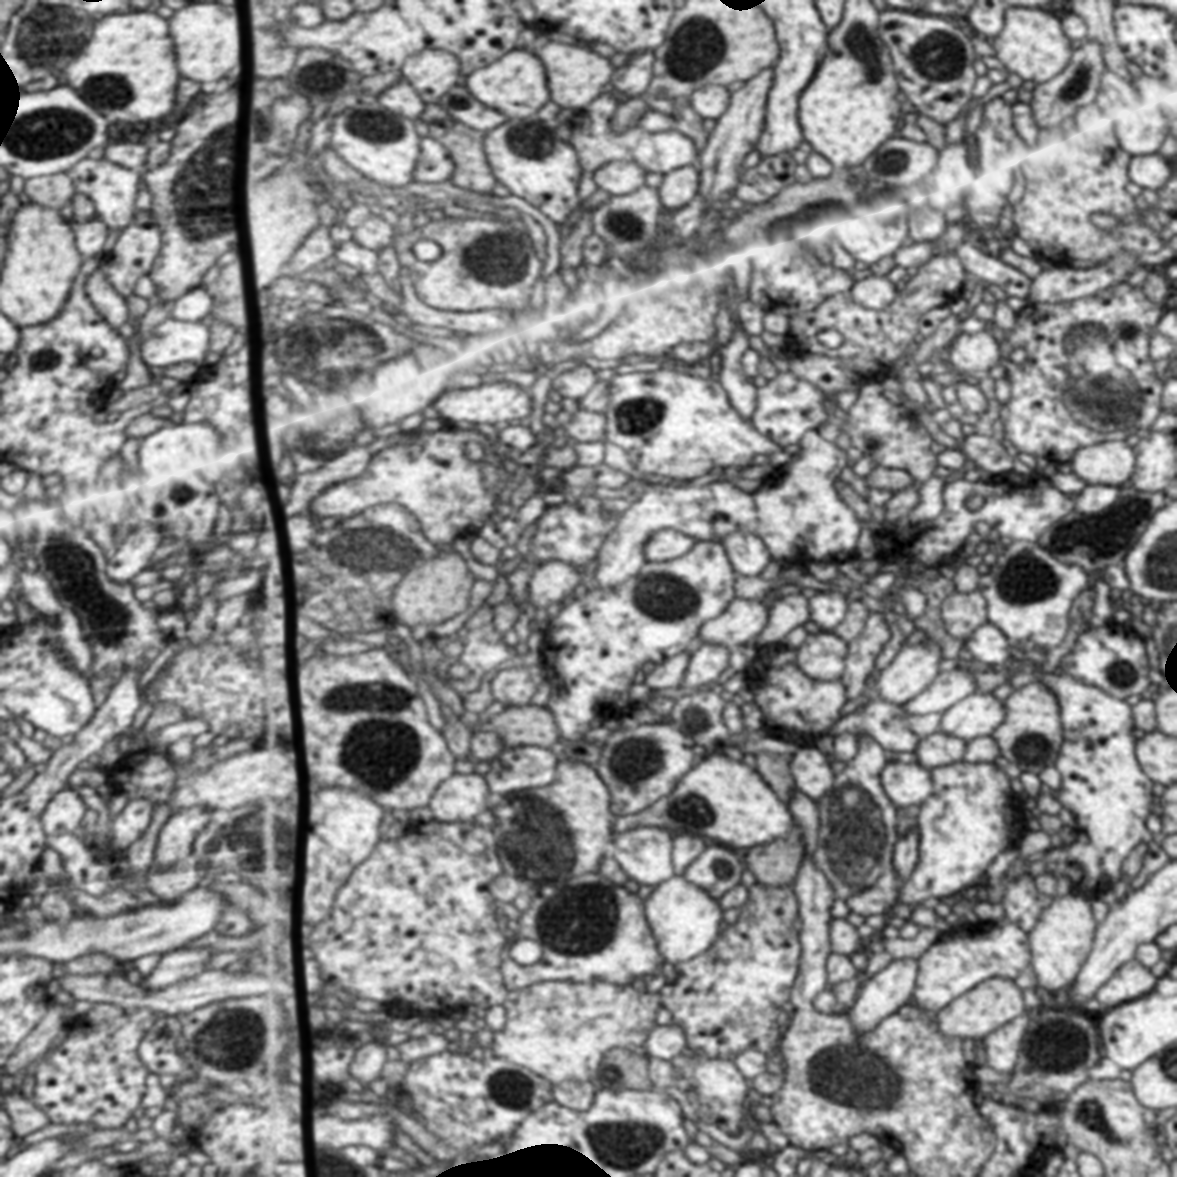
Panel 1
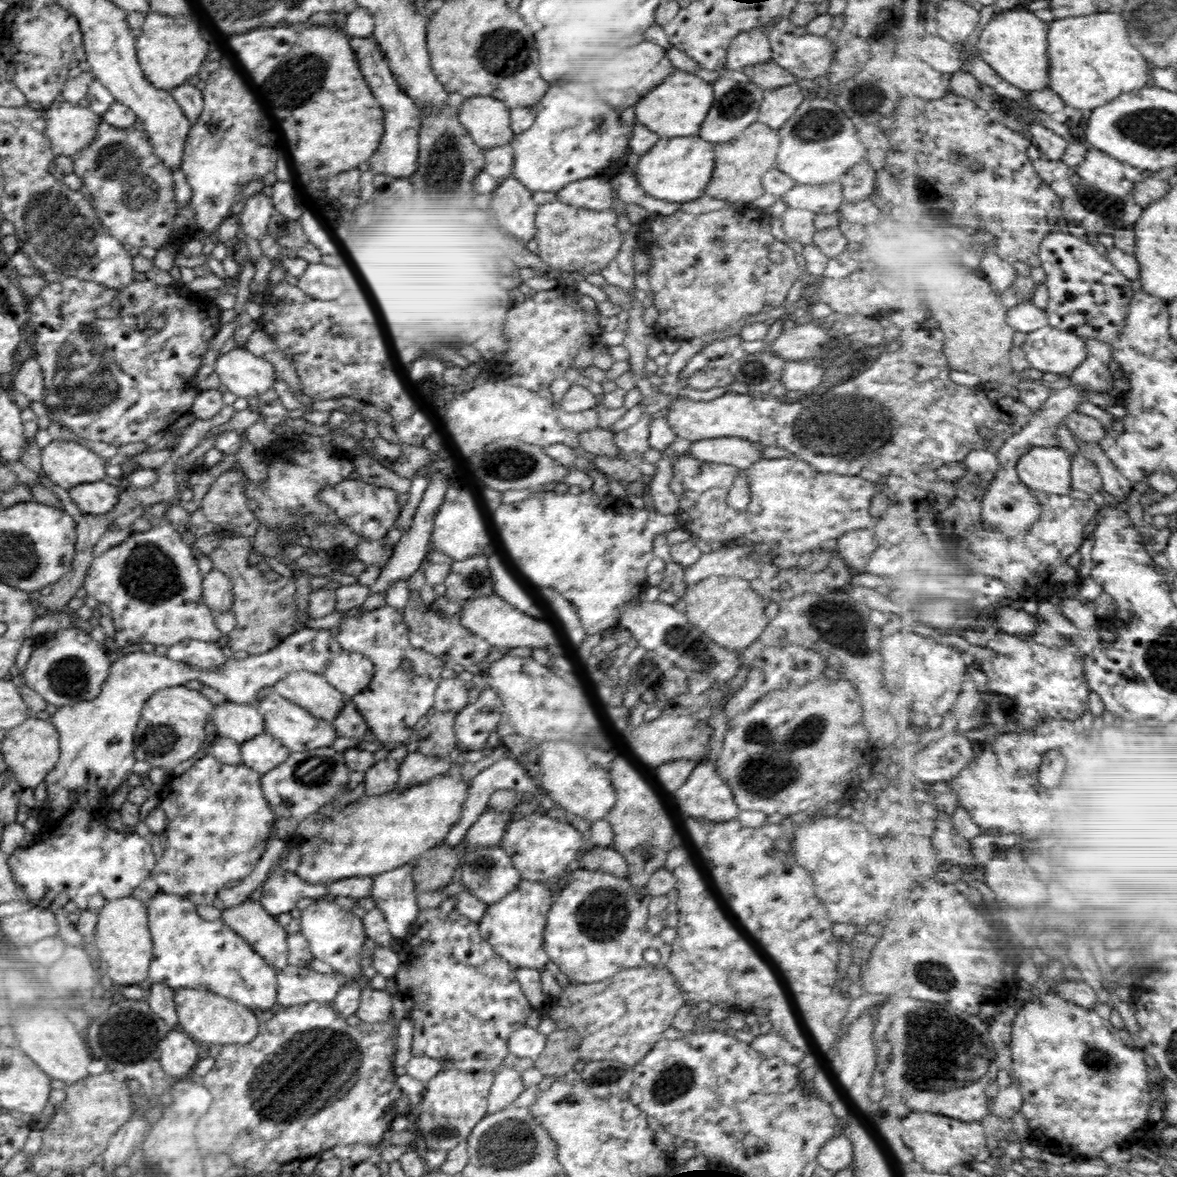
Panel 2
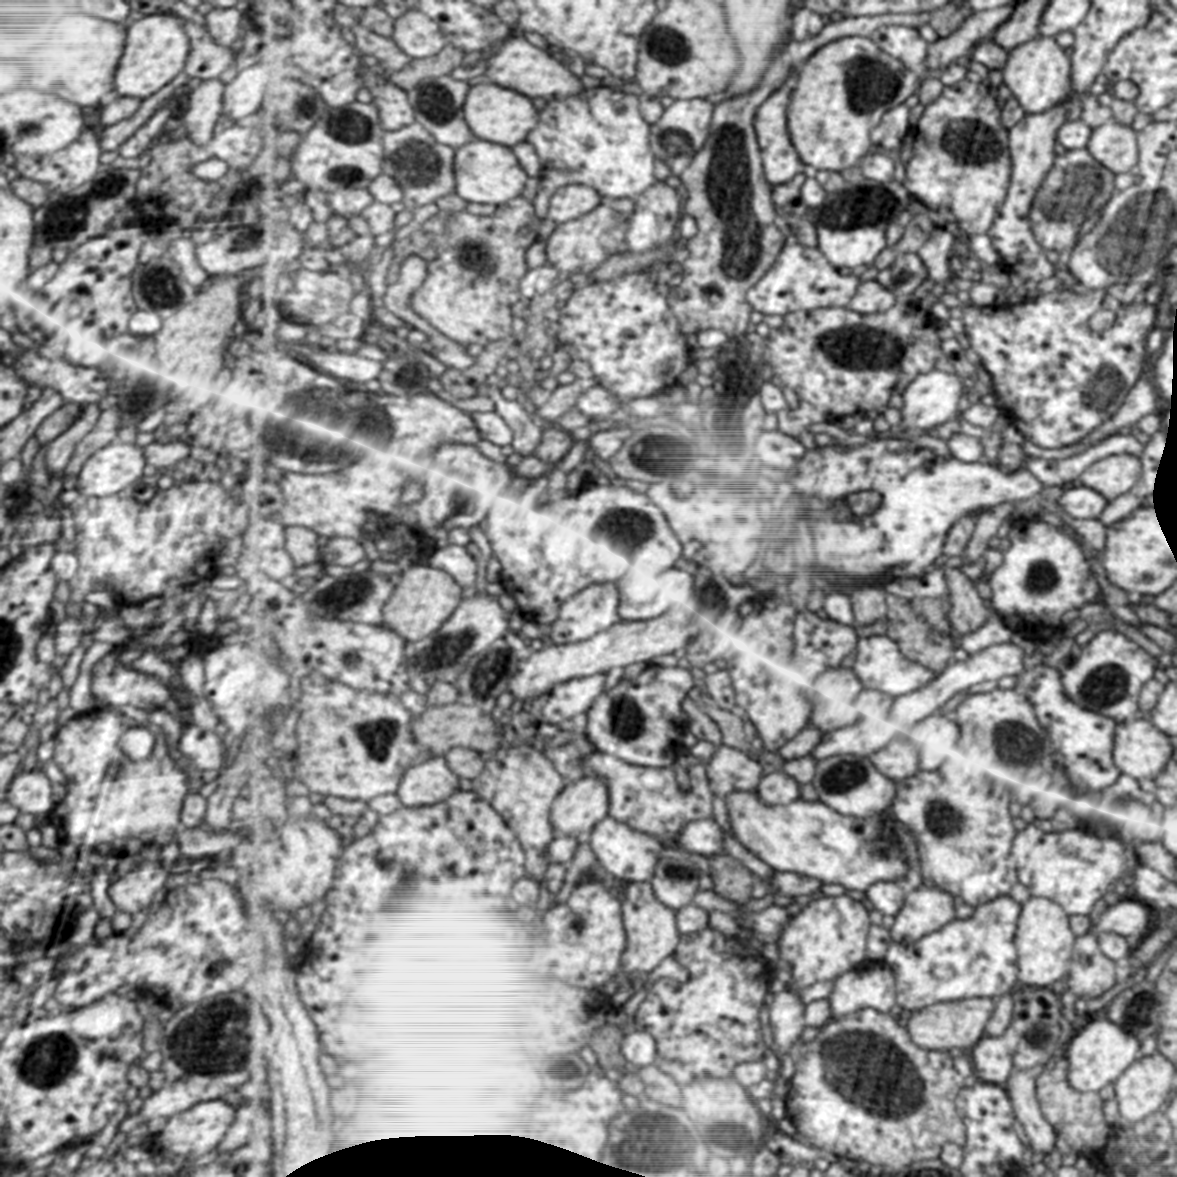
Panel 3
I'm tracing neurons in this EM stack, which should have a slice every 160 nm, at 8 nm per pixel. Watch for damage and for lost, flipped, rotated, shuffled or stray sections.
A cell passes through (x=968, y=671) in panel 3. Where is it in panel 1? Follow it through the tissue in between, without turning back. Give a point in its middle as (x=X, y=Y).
(x=987, y=644)

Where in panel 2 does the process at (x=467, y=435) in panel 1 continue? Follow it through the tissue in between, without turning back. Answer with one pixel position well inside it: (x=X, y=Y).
(x=794, y=508)

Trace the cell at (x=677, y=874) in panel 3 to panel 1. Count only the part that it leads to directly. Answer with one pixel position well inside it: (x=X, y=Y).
(x=717, y=871)

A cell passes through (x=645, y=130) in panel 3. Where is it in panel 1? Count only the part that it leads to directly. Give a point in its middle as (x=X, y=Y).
(x=596, y=144)

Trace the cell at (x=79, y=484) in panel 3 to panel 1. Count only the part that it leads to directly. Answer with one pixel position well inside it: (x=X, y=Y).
(x=173, y=449)

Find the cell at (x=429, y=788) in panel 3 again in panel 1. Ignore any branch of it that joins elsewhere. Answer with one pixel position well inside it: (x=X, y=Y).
(x=459, y=799)

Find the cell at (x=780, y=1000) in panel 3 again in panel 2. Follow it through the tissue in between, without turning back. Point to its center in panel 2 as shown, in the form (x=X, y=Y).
(x=375, y=1006)

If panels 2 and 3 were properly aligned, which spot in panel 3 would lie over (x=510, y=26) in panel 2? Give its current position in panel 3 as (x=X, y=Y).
(x=669, y=27)

